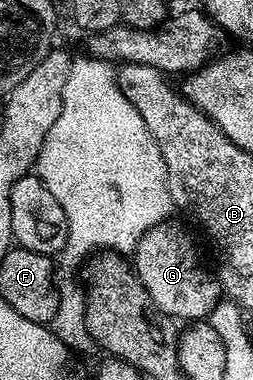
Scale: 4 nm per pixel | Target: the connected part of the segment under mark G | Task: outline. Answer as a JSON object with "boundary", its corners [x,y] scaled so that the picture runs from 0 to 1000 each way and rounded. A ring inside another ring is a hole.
{"boundary":[[[636,587],[593,597],[538,645],[530,705],[593,787],[656,832],[727,850],[818,837],[877,776],[866,742],[834,716],[791,708],[791,676],[759,624],[711,592]]]}

